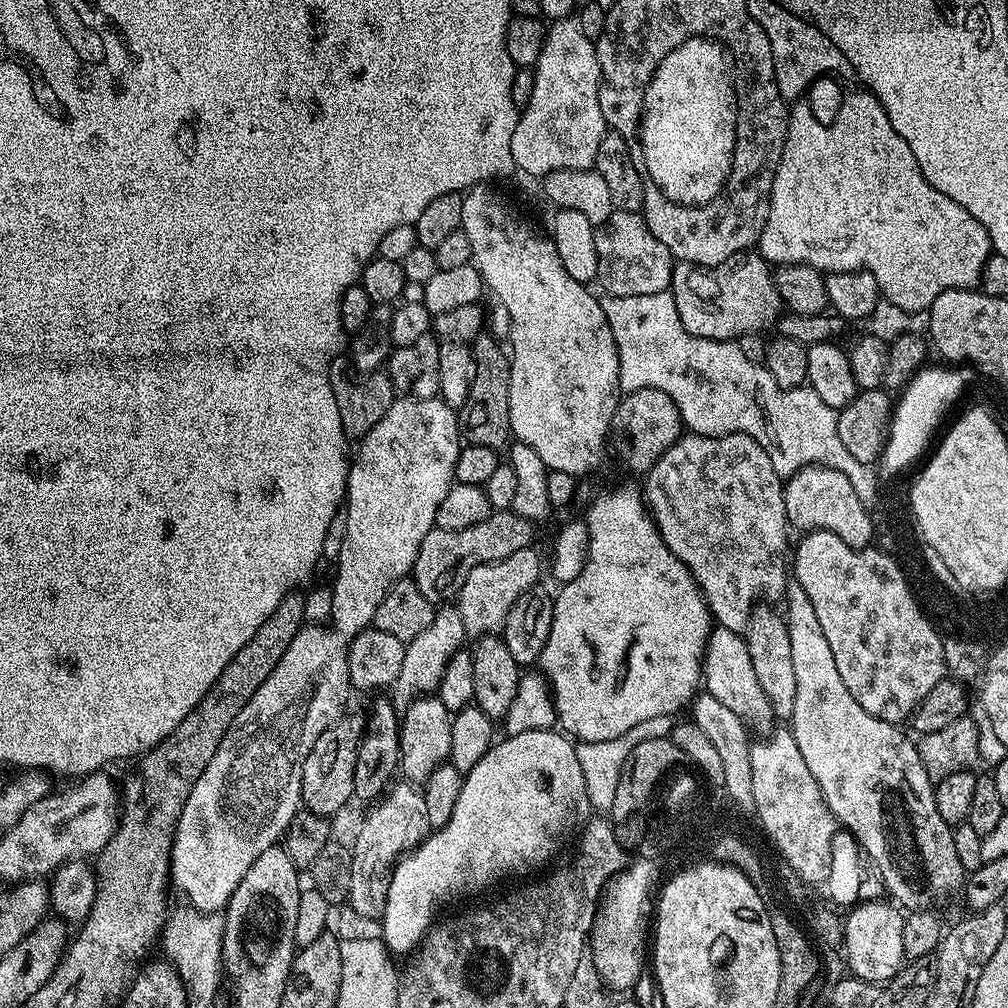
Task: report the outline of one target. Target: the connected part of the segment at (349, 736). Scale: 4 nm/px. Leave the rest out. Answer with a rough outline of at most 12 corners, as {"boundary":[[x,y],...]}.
{"boundary":[[345,714],[302,766],[303,807],[334,817],[353,799],[365,717]]}

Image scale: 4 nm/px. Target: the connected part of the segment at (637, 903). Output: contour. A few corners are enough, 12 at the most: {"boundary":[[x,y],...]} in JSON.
{"boundary":[[631,859],[605,888],[590,938],[604,987],[646,964],[660,866]]}

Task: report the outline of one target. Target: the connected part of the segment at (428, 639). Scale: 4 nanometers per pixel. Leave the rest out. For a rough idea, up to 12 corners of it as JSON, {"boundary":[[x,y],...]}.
{"boundary":[[437,607],[405,643],[390,688],[404,710],[435,693],[446,662],[465,647],[459,607]]}

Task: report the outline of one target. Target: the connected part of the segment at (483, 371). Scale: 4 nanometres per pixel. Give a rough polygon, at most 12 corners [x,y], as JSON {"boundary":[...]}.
{"boundary":[[471,341],[476,380],[458,410],[467,443],[500,450],[513,435],[510,356]]}

